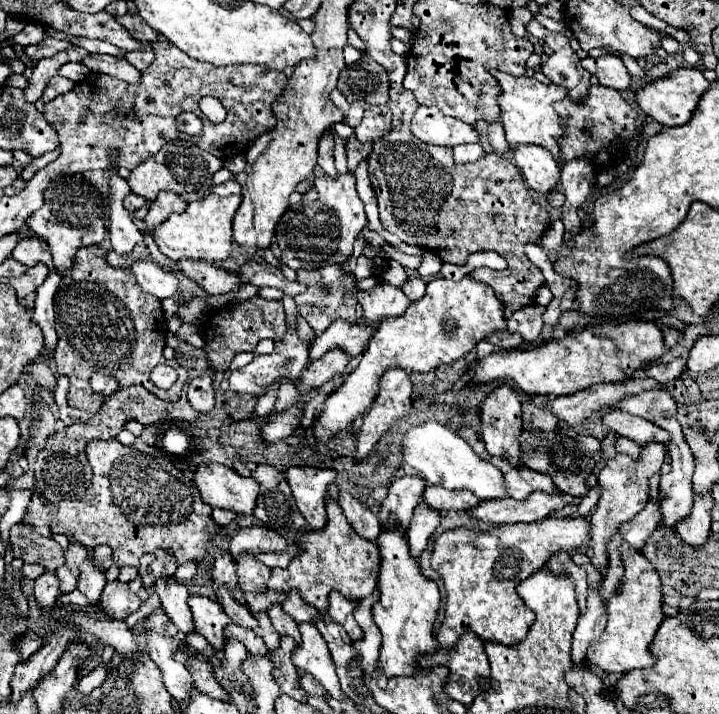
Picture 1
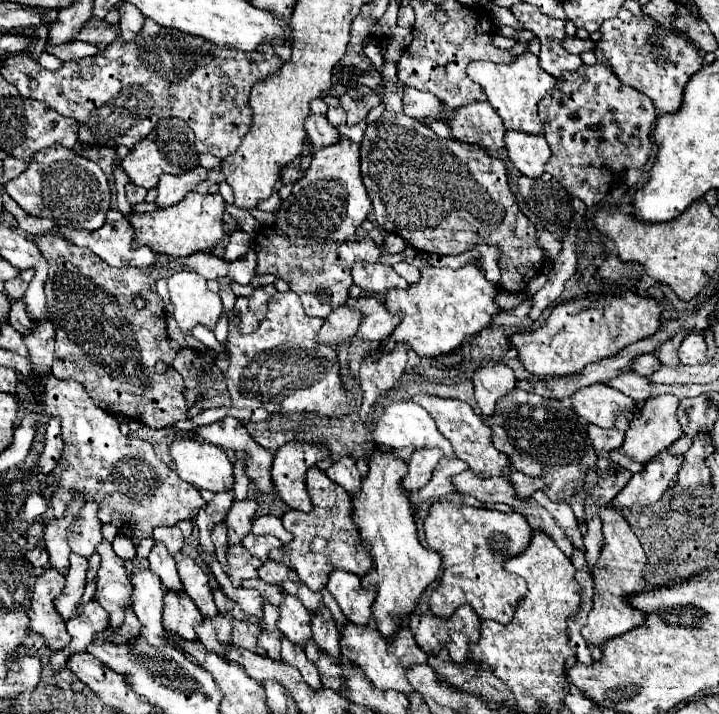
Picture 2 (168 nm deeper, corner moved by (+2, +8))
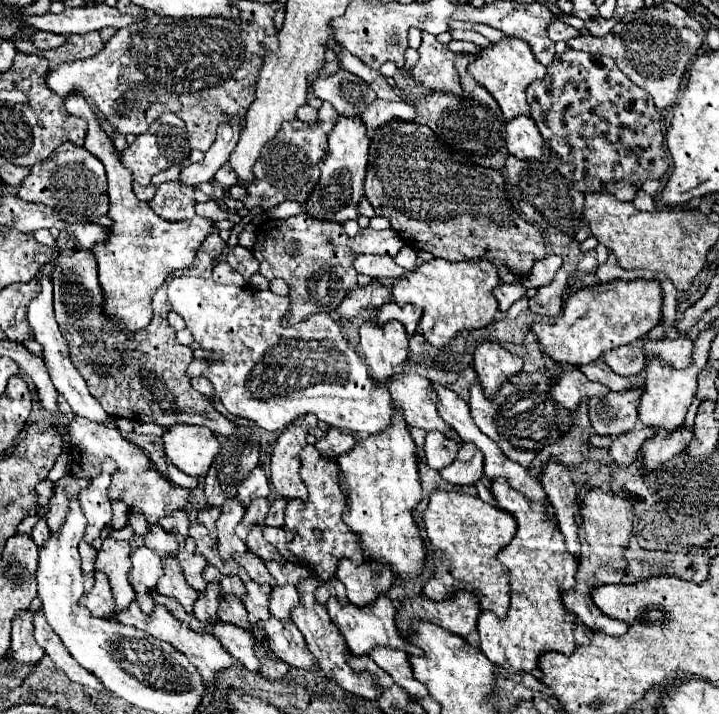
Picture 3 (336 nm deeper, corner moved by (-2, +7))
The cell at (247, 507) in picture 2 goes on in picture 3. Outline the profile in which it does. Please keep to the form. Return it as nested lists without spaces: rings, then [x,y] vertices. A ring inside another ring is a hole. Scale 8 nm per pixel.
[[[257,465],[251,471],[251,475],[245,477],[243,483],[239,483],[237,495],[243,501],[243,505],[249,505],[255,497],[267,497],[269,495],[269,481],[267,481],[265,469],[261,465]]]

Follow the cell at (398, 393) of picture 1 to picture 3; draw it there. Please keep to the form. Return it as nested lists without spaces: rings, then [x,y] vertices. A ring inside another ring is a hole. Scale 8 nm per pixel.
[[[367,319],[361,329],[361,353],[375,381],[385,383],[407,359],[407,333],[399,321],[377,325]]]

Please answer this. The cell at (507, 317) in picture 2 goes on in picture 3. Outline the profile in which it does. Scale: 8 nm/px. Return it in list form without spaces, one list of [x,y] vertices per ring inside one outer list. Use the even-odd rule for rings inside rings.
[[[509,155],[507,163],[505,163],[505,173],[507,173],[509,199],[515,205],[517,213],[527,223],[539,225],[545,241],[551,247],[551,253],[563,257],[563,267],[557,271],[555,279],[549,285],[537,289],[537,293],[529,299],[531,311],[541,313],[541,315],[549,315],[549,317],[557,317],[557,313],[561,311],[565,289],[567,289],[569,281],[575,277],[577,263],[583,257],[579,243],[575,241],[575,233],[581,225],[585,197],[583,197],[583,193],[575,191],[575,187],[571,187],[571,183],[567,183],[567,179],[563,179],[563,175],[559,175],[559,169],[555,165],[551,165],[551,161],[547,157],[527,163],[523,159],[517,159],[515,155]]]

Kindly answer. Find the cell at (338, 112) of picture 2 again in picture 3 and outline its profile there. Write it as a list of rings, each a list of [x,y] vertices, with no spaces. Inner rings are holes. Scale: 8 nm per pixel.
[[[323,103],[315,123],[303,123],[299,119],[295,119],[295,123],[285,123],[279,129],[279,135],[271,143],[267,143],[267,147],[263,147],[263,153],[259,155],[259,159],[253,167],[255,183],[237,181],[237,185],[241,185],[249,197],[249,199],[247,197],[243,199],[245,209],[251,211],[255,207],[261,207],[263,211],[267,211],[287,199],[303,203],[307,199],[307,195],[311,195],[311,191],[315,189],[315,183],[319,181],[317,163],[323,159],[323,155],[327,151],[327,133],[331,131],[337,117],[339,117],[337,111],[329,103]]]

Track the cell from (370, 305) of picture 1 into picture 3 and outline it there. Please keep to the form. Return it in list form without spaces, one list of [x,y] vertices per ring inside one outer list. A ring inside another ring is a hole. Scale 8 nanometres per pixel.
[[[359,255],[355,257],[353,267],[357,273],[365,273],[373,279],[383,279],[383,281],[393,281],[403,275],[403,269],[389,257],[389,255]]]

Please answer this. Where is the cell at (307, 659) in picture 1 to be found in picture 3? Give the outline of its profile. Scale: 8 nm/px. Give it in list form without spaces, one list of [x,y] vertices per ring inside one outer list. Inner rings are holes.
[[[275,585],[271,589],[271,615],[277,619],[291,619],[291,609],[299,605],[295,585]]]

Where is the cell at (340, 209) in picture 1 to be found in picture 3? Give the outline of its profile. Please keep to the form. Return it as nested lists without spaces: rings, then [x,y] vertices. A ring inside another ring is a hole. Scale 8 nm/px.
[[[339,115],[335,127],[329,133],[329,149],[319,163],[321,179],[315,191],[311,193],[311,197],[303,203],[305,211],[311,217],[325,219],[325,221],[337,221],[337,223],[345,223],[347,219],[359,217],[359,199],[365,195],[363,179],[367,171],[369,143],[371,139],[367,135],[367,127],[361,121],[361,117]]]

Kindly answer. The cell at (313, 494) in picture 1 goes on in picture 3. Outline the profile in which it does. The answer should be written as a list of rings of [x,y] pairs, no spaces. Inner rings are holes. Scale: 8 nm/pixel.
[[[301,415],[299,419],[295,419],[295,423],[291,423],[291,427],[283,429],[283,433],[275,441],[269,463],[269,479],[281,497],[307,499],[307,487],[299,477],[299,455],[307,445],[305,437],[311,427],[317,427],[315,415]]]

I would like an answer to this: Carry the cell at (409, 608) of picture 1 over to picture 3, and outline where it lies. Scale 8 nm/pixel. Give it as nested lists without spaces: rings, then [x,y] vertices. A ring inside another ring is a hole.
[[[395,409],[391,419],[391,427],[381,431],[379,435],[369,435],[355,443],[353,449],[337,457],[337,467],[341,469],[341,489],[347,495],[347,509],[343,513],[343,521],[357,533],[363,543],[363,551],[371,561],[381,561],[383,565],[391,567],[395,575],[403,579],[413,579],[423,571],[425,561],[425,545],[419,537],[419,529],[413,519],[413,509],[421,499],[421,479],[417,467],[417,451],[411,439],[409,427],[403,419],[403,411]]]

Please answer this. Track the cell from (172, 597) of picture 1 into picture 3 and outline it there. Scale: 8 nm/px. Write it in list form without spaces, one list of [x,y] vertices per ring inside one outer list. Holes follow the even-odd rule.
[[[147,525],[147,533],[143,535],[145,545],[159,551],[161,555],[173,555],[177,549],[177,537],[173,533],[167,533],[159,525]]]

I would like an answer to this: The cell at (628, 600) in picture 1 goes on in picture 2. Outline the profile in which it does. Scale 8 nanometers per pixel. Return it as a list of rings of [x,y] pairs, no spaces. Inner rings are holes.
[[[599,508],[599,516],[603,520],[603,552],[593,568],[593,580],[595,580],[595,596],[593,596],[593,608],[587,616],[587,624],[581,628],[581,636],[587,644],[603,648],[607,640],[615,636],[623,636],[635,626],[641,626],[645,622],[645,614],[639,610],[633,610],[629,604],[629,596],[645,592],[645,578],[643,568],[647,566],[647,554],[641,548],[637,536],[629,528],[627,520],[611,510],[611,508]]]

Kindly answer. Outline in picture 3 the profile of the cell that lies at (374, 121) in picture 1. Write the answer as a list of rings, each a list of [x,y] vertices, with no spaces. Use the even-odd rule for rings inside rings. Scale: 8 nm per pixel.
[[[339,69],[329,77],[317,77],[311,83],[311,89],[315,97],[331,103],[339,115],[361,115],[375,99],[375,91],[345,69]]]

